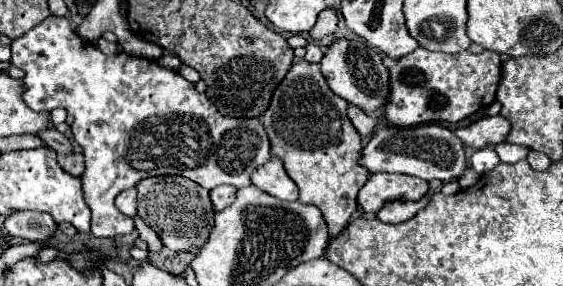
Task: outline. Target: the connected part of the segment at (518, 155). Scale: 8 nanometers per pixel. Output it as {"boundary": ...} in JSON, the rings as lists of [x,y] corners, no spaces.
{"boundary":[[[501,142],[497,148],[495,148],[497,156],[501,158],[501,162],[517,162],[517,160],[525,160],[529,150],[523,148],[523,146],[517,146],[517,144],[509,144],[509,142]]]}

